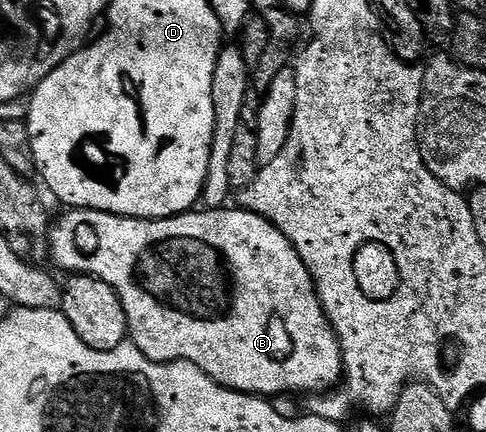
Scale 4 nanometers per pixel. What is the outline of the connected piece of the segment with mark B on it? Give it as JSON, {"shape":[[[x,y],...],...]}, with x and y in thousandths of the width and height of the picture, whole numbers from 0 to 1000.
{"shape":[[[150,484],[140,491],[136,507],[107,519],[101,546],[101,579],[107,606],[117,606],[140,632],[163,637],[191,637],[210,646],[245,688],[253,715],[261,725],[265,745],[263,782],[294,819],[321,840],[391,840],[418,863],[426,863],[471,905],[498,905],[502,914],[628,914],[642,919],[654,910],[677,910],[704,884],[706,852],[702,845],[702,801],[693,775],[669,729],[665,706],[652,685],[640,632],[632,613],[623,613],[623,595],[541,502],[514,488],[494,484],[399,484],[383,488],[379,498],[354,498],[348,507],[259,507],[253,498],[230,498],[218,488],[177,488]]]}

